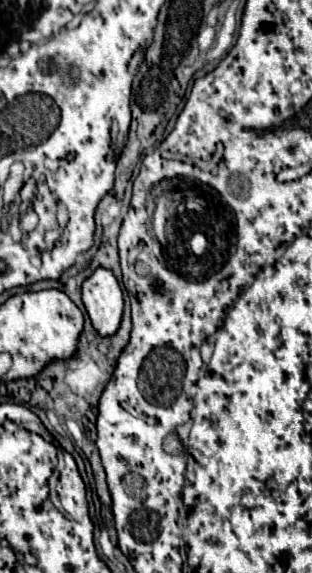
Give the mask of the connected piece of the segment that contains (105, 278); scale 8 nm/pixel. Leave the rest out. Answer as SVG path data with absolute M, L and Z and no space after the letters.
M98 268L88 280L84 280L82 302L94 330L102 338L116 334L122 322L124 298L122 298L120 284L110 270Z

